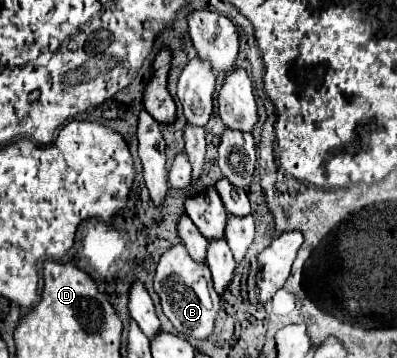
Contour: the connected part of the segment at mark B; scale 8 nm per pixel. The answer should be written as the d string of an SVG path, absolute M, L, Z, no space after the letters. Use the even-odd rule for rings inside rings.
M177 246L177 248L165 252L165 256L161 256L161 260L157 264L157 274L155 274L155 292L161 298L163 314L171 320L171 324L175 326L175 330L179 334L183 334L187 338L195 338L195 340L211 338L211 334L215 330L221 298L217 296L215 288L213 288L209 268L205 264L193 262L191 256L187 256L185 246ZM199 280L207 282L207 292L195 288L195 284Z

